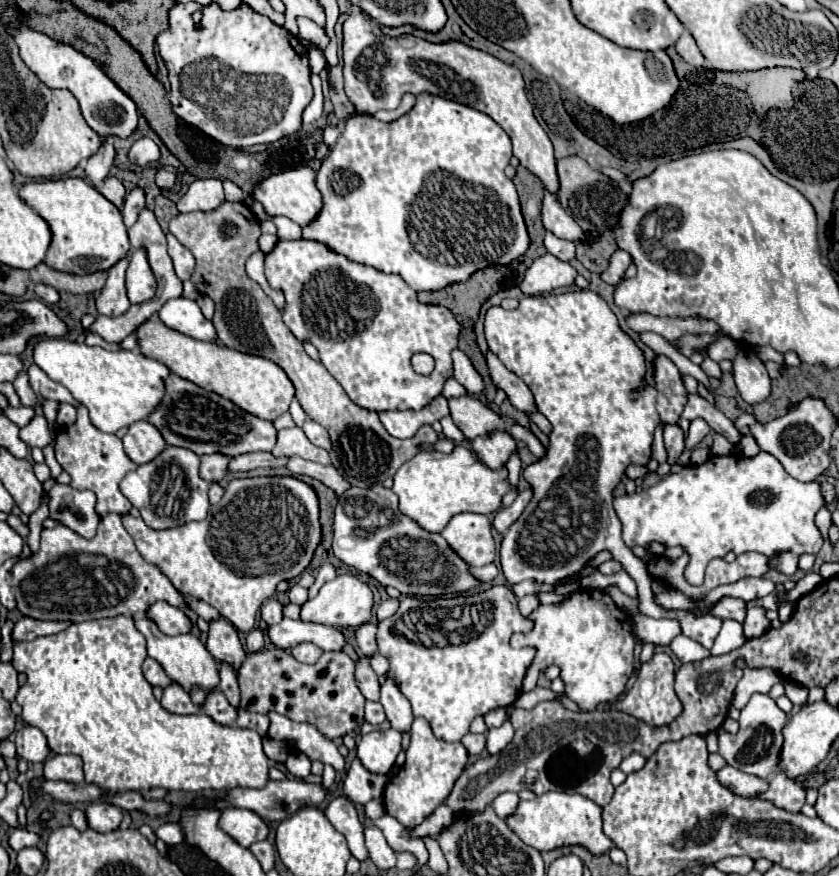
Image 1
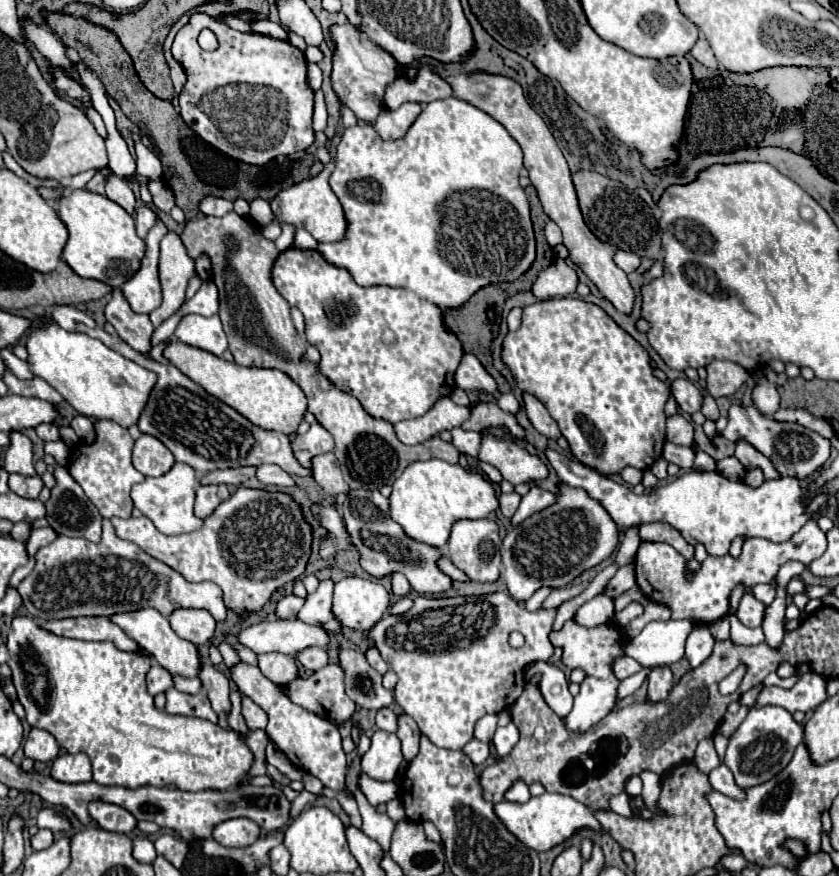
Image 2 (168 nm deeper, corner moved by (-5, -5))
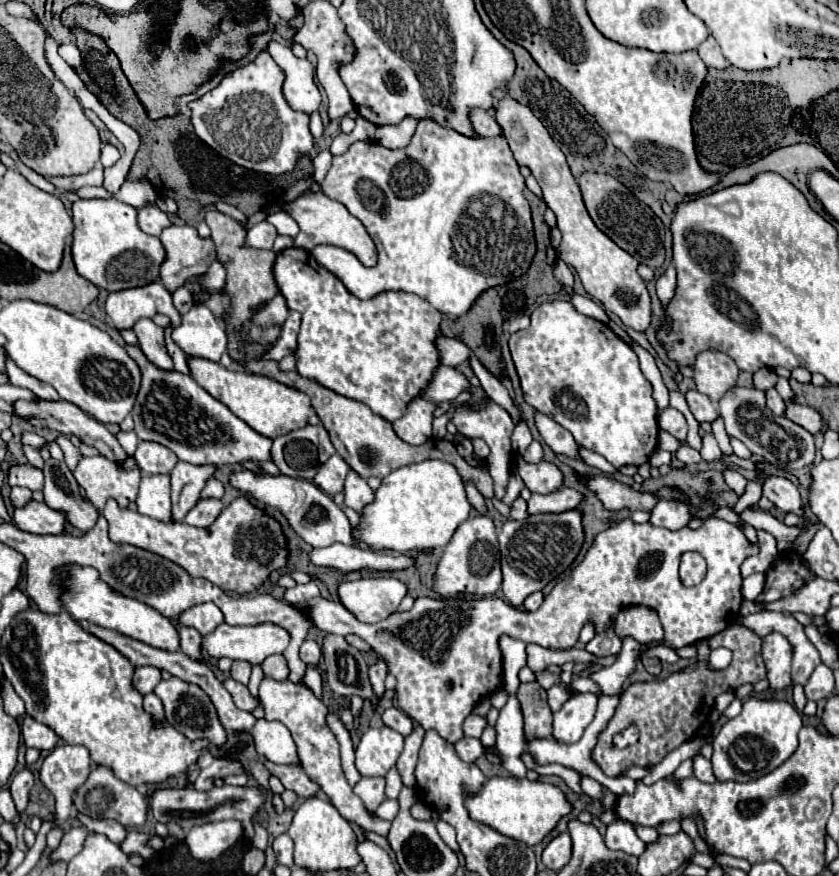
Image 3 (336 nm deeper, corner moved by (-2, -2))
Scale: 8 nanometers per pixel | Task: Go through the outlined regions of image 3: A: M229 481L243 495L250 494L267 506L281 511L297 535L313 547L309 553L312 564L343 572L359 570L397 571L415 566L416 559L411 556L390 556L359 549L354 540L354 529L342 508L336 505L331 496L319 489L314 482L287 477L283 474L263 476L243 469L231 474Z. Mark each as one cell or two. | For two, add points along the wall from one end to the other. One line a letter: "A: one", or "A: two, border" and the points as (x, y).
A: two, border (355, 545), (333, 542), (328, 546), (313, 548)

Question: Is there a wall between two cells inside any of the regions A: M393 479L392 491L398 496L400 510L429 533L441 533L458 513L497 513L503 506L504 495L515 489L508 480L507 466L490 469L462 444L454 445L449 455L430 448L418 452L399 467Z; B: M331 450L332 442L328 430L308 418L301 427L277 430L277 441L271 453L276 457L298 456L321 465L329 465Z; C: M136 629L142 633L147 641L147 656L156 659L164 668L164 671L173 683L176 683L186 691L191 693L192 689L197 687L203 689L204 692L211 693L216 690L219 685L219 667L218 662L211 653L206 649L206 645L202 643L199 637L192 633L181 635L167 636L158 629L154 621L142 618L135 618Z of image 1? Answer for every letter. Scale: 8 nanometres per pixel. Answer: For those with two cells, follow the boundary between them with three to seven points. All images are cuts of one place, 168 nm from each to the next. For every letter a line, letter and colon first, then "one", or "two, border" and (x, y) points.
A: one
B: two, border (301, 427), (305, 435), (314, 444), (328, 451)
C: one

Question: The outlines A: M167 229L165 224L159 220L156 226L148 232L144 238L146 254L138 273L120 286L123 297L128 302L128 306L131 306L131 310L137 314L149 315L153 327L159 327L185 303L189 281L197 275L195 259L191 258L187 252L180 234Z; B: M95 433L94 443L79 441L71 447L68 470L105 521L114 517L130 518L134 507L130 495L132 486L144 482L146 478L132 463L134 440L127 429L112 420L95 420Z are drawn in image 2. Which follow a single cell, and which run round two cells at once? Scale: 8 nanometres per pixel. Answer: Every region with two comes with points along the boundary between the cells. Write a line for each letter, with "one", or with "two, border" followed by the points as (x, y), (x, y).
A: two, border (168, 231), (160, 240), (157, 258), (161, 301), (148, 314)
B: one

